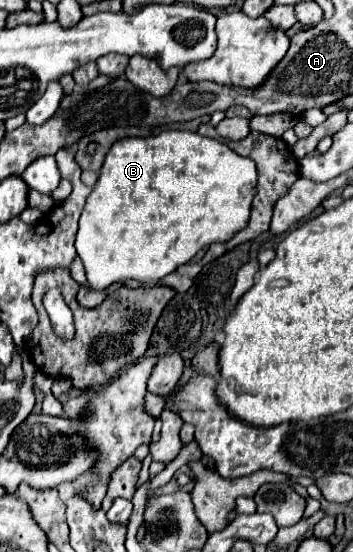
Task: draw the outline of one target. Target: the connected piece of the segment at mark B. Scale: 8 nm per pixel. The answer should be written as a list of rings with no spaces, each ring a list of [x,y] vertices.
[[[164,130],[148,138],[118,140],[86,198],[76,234],[76,250],[84,262],[86,278],[94,290],[104,290],[114,282],[132,278],[138,282],[158,282],[178,266],[190,262],[202,248],[228,240],[248,222],[250,204],[256,192],[256,164],[238,156],[226,144],[186,130]]]

